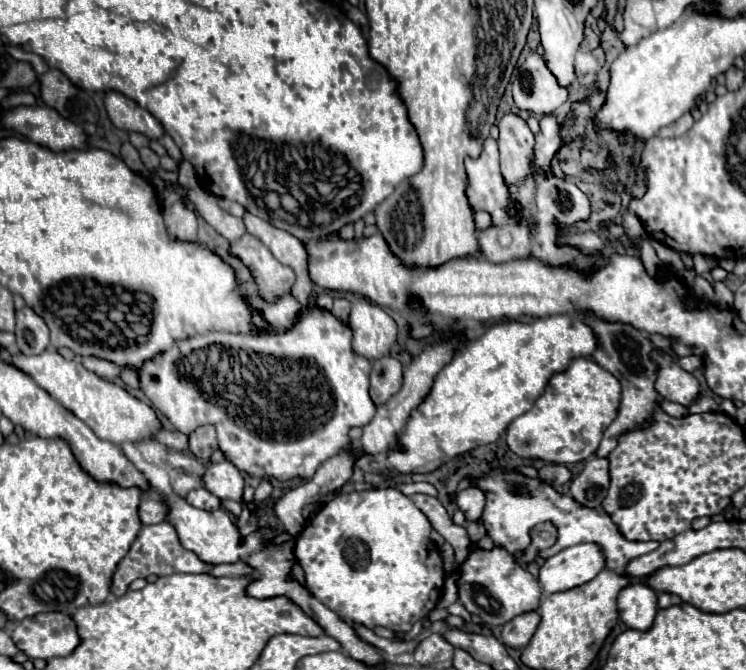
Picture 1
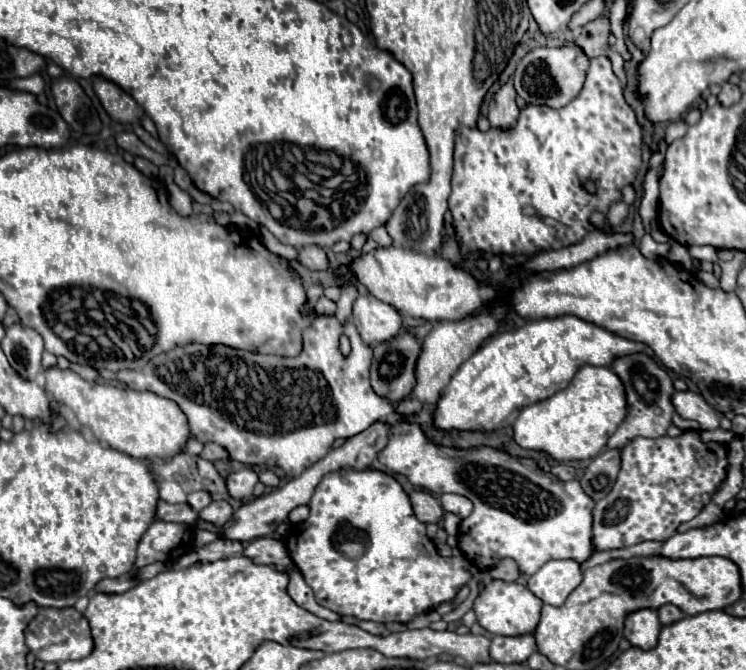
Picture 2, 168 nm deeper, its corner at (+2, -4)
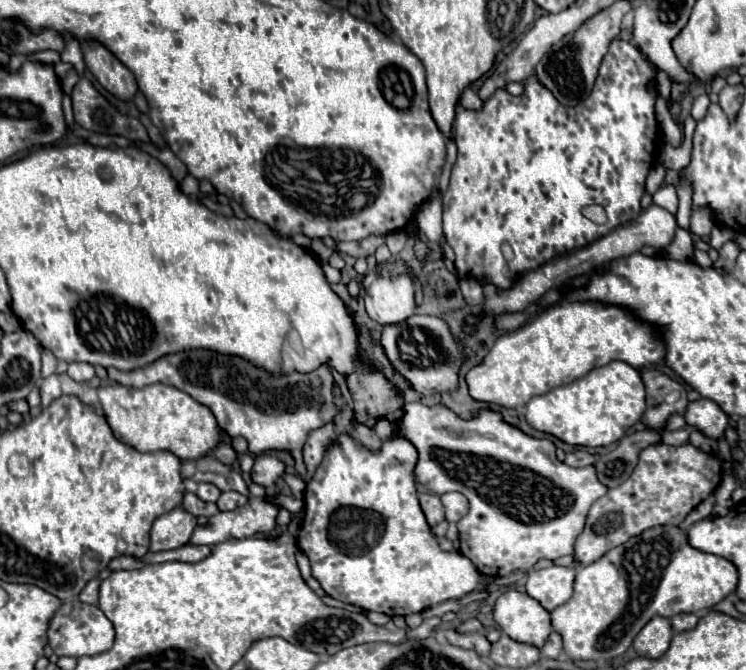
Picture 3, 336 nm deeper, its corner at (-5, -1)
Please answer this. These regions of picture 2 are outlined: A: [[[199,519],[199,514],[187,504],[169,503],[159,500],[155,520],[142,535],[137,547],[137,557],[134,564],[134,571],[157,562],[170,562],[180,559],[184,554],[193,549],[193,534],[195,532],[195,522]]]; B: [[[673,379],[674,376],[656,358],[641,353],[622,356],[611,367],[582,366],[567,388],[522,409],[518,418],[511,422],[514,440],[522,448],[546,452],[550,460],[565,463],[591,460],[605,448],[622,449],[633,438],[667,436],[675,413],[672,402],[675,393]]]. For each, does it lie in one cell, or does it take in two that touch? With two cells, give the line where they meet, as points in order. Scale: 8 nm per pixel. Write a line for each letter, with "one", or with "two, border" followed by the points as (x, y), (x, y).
A: two, border (155, 519), (181, 522), (193, 527)
B: two, border (611, 367), (624, 386), (627, 413), (607, 439), (606, 447)

